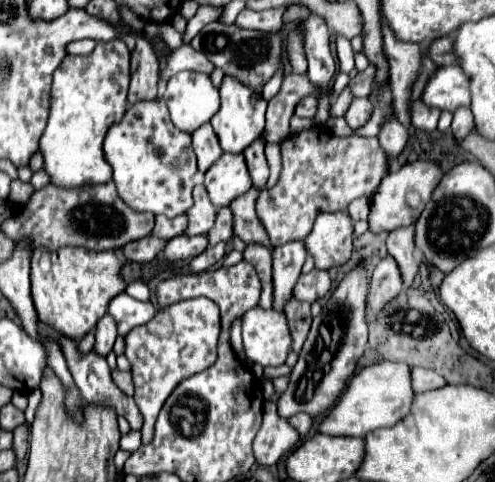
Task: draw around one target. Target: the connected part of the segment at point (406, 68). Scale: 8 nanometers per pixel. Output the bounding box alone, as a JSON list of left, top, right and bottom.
[381,13,421,127]

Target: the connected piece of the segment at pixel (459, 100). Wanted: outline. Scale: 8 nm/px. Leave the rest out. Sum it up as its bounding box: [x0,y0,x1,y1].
[421,67,469,113]

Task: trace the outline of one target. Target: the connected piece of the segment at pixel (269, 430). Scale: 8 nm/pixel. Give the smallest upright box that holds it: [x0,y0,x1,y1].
[253,403,299,465]

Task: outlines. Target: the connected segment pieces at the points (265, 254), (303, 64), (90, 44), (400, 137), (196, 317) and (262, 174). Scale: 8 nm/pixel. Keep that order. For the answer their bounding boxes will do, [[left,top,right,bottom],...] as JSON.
[[243,245,273,309],[287,31,307,73],[67,39,95,55],[379,117,409,159],[125,297,219,445],[243,139,269,189]]

